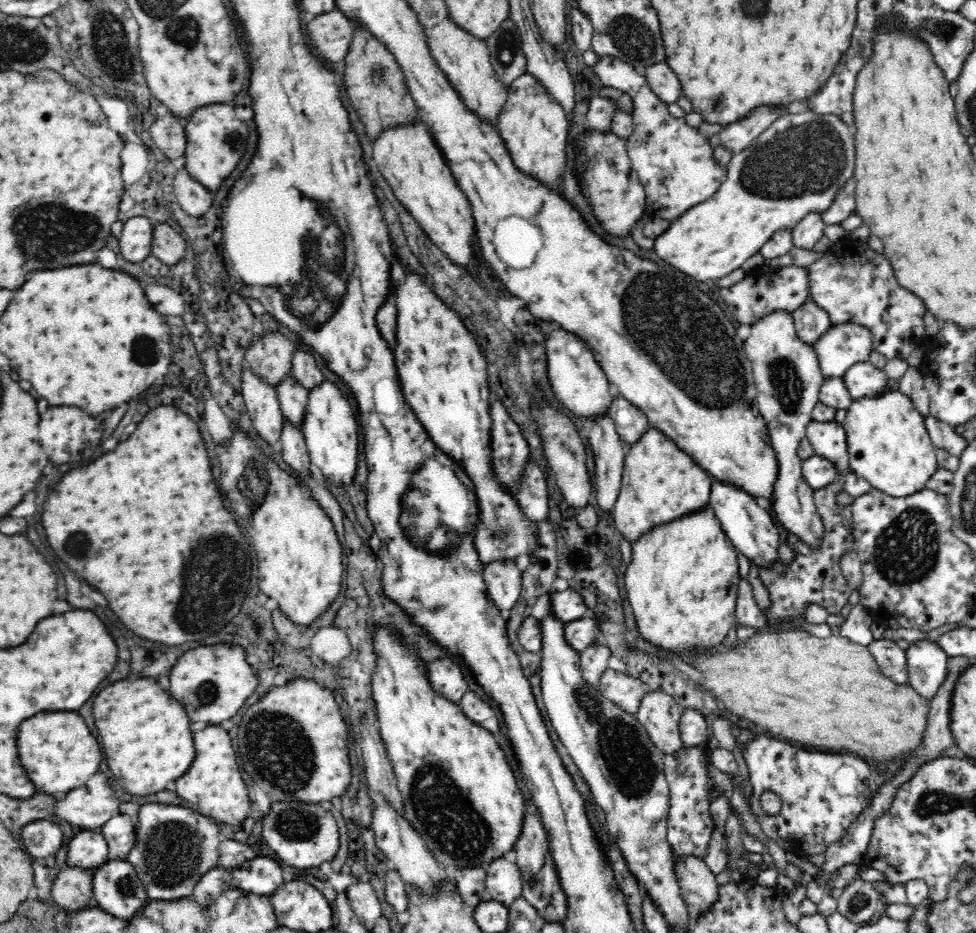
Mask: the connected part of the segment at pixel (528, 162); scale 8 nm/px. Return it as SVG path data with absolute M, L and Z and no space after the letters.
M527 73L516 78L507 92L504 108L498 114L496 128L512 156L512 162L518 170L539 180L544 186L560 190L560 180L564 176L566 166L566 132L569 126L563 106Z

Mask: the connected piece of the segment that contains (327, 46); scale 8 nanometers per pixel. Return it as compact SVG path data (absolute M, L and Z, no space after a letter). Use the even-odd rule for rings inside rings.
M340 10L321 13L307 23L314 48L330 62L344 61L353 40L353 23Z

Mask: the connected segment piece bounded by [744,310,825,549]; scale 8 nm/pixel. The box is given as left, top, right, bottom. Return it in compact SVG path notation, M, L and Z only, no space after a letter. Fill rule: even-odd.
M773 310L753 322L750 336L744 340L744 348L753 368L758 391L757 408L767 424L778 461L772 510L790 534L795 534L808 547L816 549L821 546L825 527L813 500L814 490L803 477L801 466L804 460L797 450L808 424L813 420L811 414L819 401L824 373L814 347L798 337L792 313L788 311Z

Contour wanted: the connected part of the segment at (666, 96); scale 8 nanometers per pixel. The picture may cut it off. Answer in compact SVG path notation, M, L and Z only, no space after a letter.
M666 62L648 66L645 78L662 102L676 102L682 95L679 79Z

